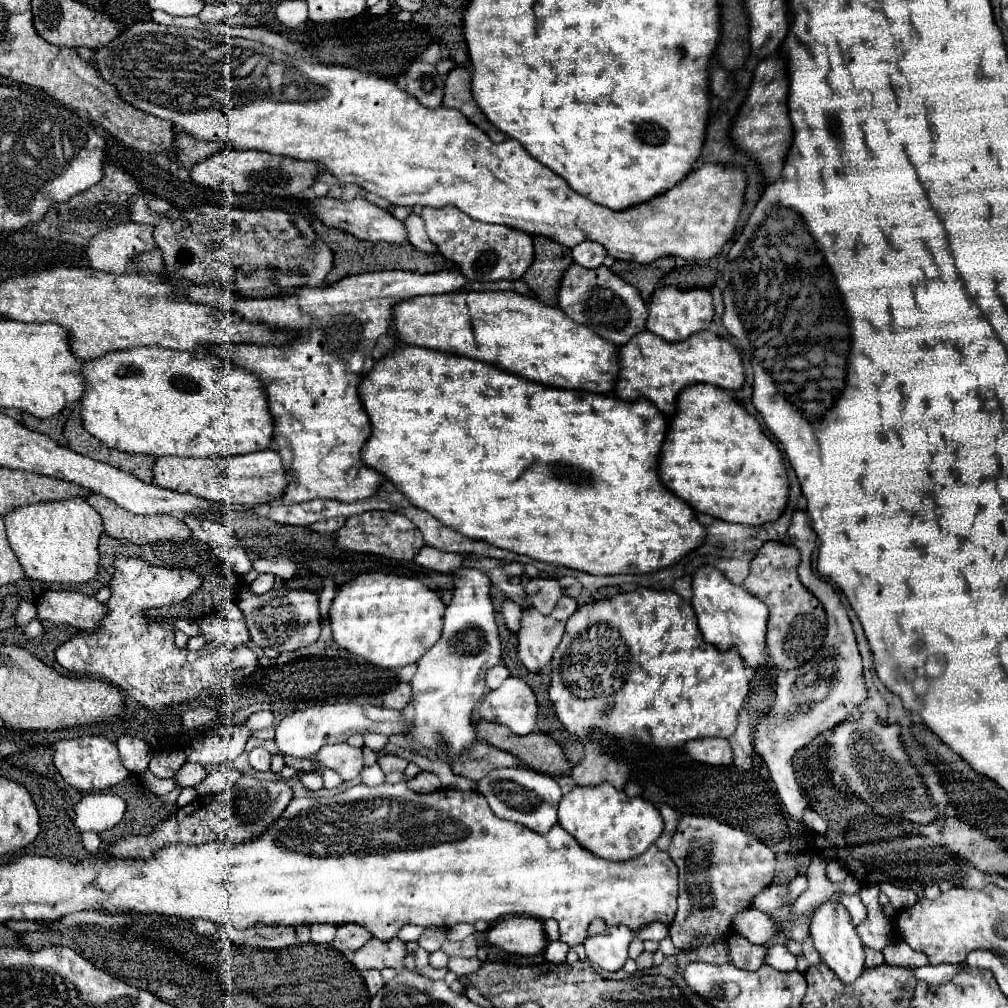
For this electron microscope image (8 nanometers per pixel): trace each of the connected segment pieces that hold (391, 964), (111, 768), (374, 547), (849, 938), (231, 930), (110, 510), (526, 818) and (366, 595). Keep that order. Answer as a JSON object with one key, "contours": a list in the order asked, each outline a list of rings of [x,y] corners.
{"contours":[[[[370,938],[360,950],[352,952],[352,964],[358,970],[368,970],[368,968],[394,968],[400,970],[404,968],[404,956],[406,956],[406,948],[404,942],[398,938],[392,938],[388,942],[378,940],[378,938]]],[[[82,736],[74,740],[60,740],[54,744],[54,766],[62,774],[62,778],[82,792],[102,792],[116,784],[120,784],[124,778],[128,778],[132,772],[122,764],[118,756],[118,748],[114,742],[110,742],[104,736]]],[[[372,510],[372,512],[364,512],[348,518],[346,524],[336,532],[336,536],[338,536],[338,542],[336,542],[338,548],[346,548],[354,552],[374,552],[374,554],[392,556],[394,560],[404,560],[404,562],[414,560],[414,556],[424,546],[420,530],[406,516],[398,512],[382,512],[382,510]]],[[[828,900],[814,910],[810,920],[810,936],[822,960],[840,976],[840,980],[850,984],[864,970],[864,946],[856,934],[854,924],[850,922],[850,912],[840,902]]],[[[218,926],[220,934],[234,944],[280,950],[298,944],[298,934],[292,926],[252,926],[252,928],[234,928],[234,926]]],[[[88,494],[86,502],[102,516],[104,532],[112,538],[124,538],[134,544],[148,544],[158,540],[184,542],[190,538],[190,528],[176,516],[138,516],[122,510],[98,494]]],[[[498,768],[478,782],[478,792],[486,796],[492,812],[498,818],[518,822],[536,834],[546,834],[556,824],[556,808],[562,792],[552,776],[528,768]]],[[[370,572],[342,584],[330,604],[328,620],[334,642],[380,668],[414,664],[442,636],[444,604],[419,579],[393,573]]]]}

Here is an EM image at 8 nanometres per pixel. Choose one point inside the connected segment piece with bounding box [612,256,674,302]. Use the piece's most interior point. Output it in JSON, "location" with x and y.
{"location":[645,277]}

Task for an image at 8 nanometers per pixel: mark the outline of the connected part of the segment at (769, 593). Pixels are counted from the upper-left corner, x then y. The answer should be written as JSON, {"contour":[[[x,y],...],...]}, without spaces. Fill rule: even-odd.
{"contour":[[[770,540],[752,558],[750,574],[744,580],[744,588],[770,610],[766,646],[770,660],[778,670],[794,670],[808,662],[820,650],[826,636],[826,610],[822,602],[798,580],[798,564],[800,552],[796,546]]]}

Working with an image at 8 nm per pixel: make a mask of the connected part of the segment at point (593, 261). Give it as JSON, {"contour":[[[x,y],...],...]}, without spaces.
{"contour":[[[584,240],[584,242],[580,242],[578,246],[572,248],[572,258],[574,258],[574,262],[580,264],[580,266],[586,266],[586,268],[596,268],[596,266],[600,266],[602,260],[604,260],[604,256],[606,256],[604,246],[596,244],[596,242],[592,242],[592,240]]]}

